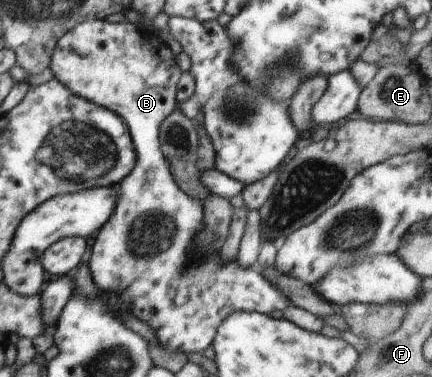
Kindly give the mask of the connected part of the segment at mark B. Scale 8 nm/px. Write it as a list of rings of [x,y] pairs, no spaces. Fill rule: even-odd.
[[[91,19],[78,23],[78,25],[75,25],[64,35],[64,37],[61,37],[60,41],[57,42],[56,49],[53,49],[49,67],[54,74],[54,78],[64,84],[72,93],[83,97],[96,105],[110,109],[110,111],[119,115],[122,118],[122,121],[127,125],[127,131],[132,138],[134,149],[136,149],[136,163],[134,169],[132,169],[132,173],[130,173],[126,179],[123,179],[116,185],[115,190],[118,191],[118,193],[116,193],[116,195],[118,195],[116,207],[112,209],[112,215],[108,217],[108,221],[100,227],[93,245],[92,255],[90,255],[90,259],[88,260],[93,281],[100,291],[106,291],[106,289],[108,289],[108,291],[110,291],[110,289],[112,289],[112,291],[118,291],[120,297],[122,297],[124,301],[128,301],[126,305],[130,305],[128,312],[152,327],[152,330],[157,336],[159,345],[164,347],[164,349],[187,354],[196,351],[201,353],[206,349],[206,347],[214,341],[220,323],[222,323],[230,313],[236,313],[236,311],[249,311],[269,314],[272,313],[272,311],[284,311],[286,307],[292,306],[292,301],[288,301],[288,297],[284,297],[284,293],[278,293],[278,291],[276,291],[276,286],[272,285],[272,282],[268,281],[268,279],[264,279],[258,268],[242,269],[242,267],[238,265],[237,259],[230,261],[230,263],[222,263],[221,251],[214,253],[214,255],[204,257],[204,259],[202,259],[200,263],[196,263],[194,267],[188,267],[188,261],[190,261],[190,259],[188,259],[188,249],[192,247],[194,237],[198,237],[198,233],[200,233],[202,227],[204,227],[203,201],[198,201],[196,197],[190,197],[188,193],[184,193],[184,190],[180,189],[180,186],[174,181],[173,174],[170,173],[166,158],[160,149],[159,138],[160,125],[163,124],[164,119],[166,119],[172,111],[178,109],[176,91],[178,91],[178,81],[180,81],[180,77],[182,77],[182,72],[176,62],[176,52],[177,48],[173,44],[166,43],[150,29],[146,29],[141,25],[137,26],[126,19],[118,23]]]

